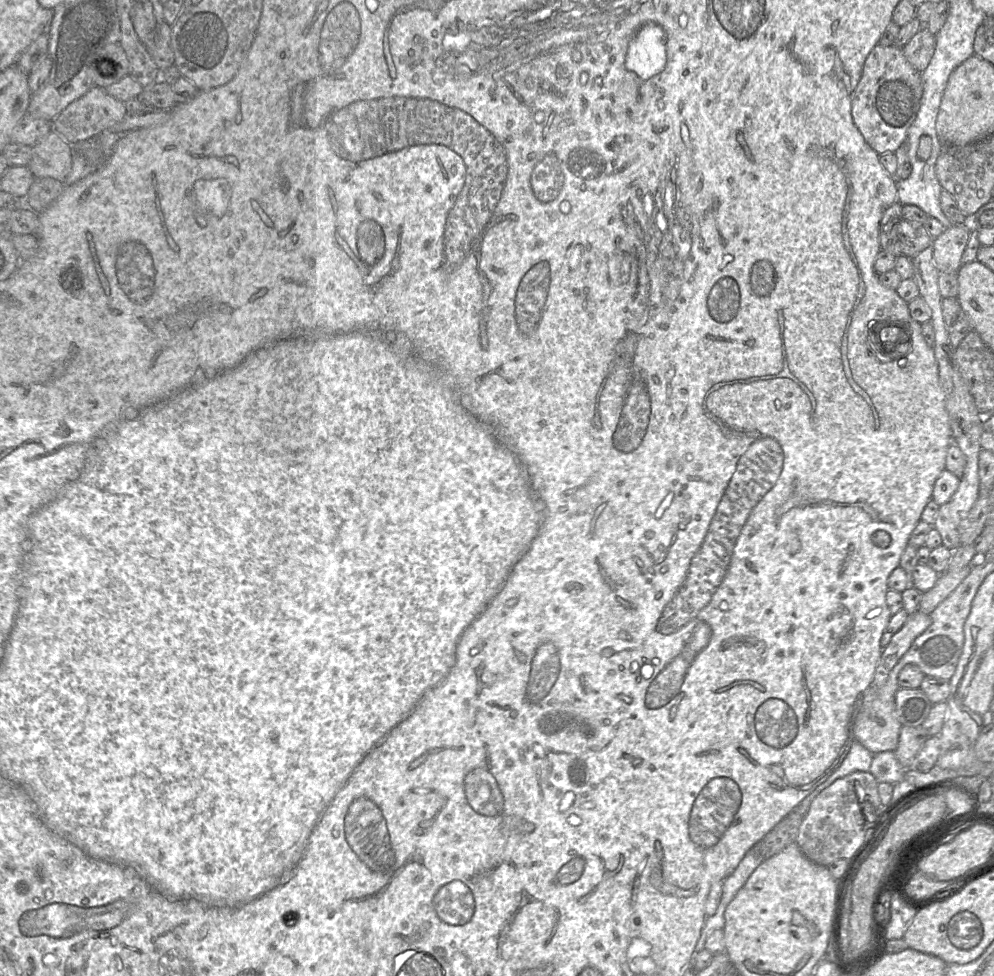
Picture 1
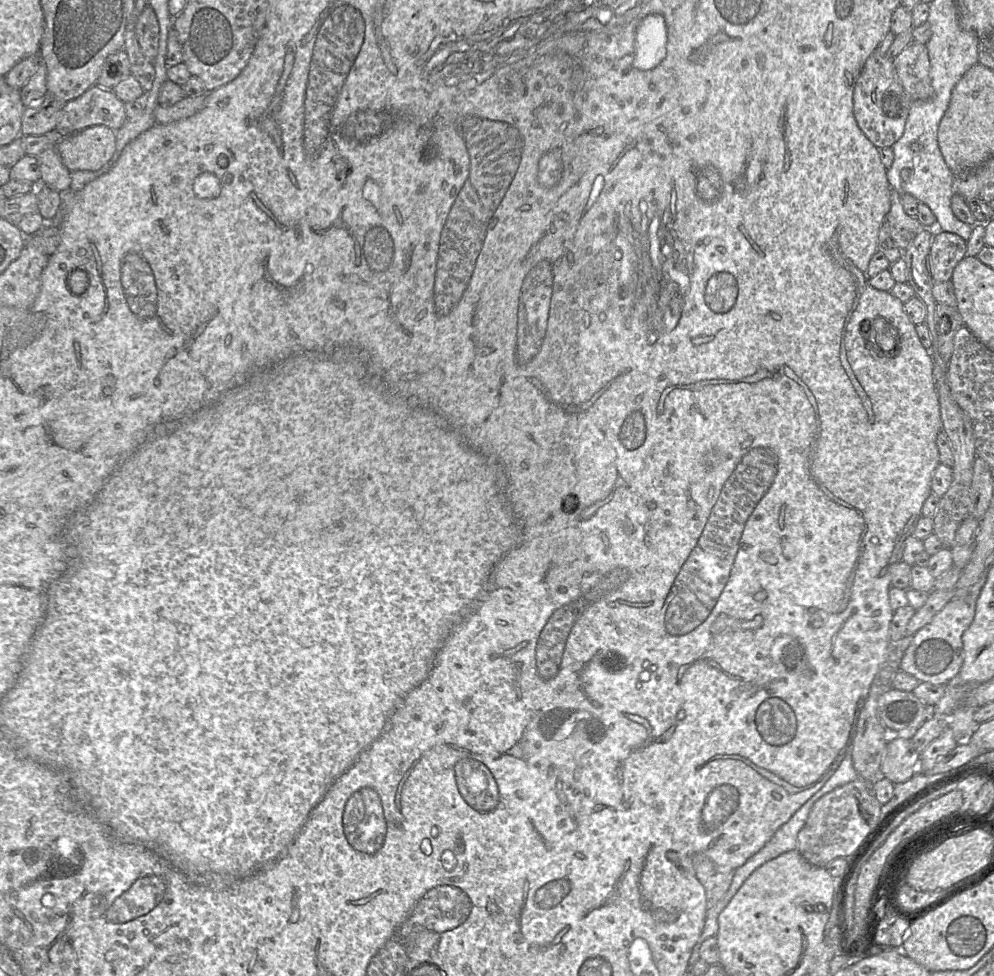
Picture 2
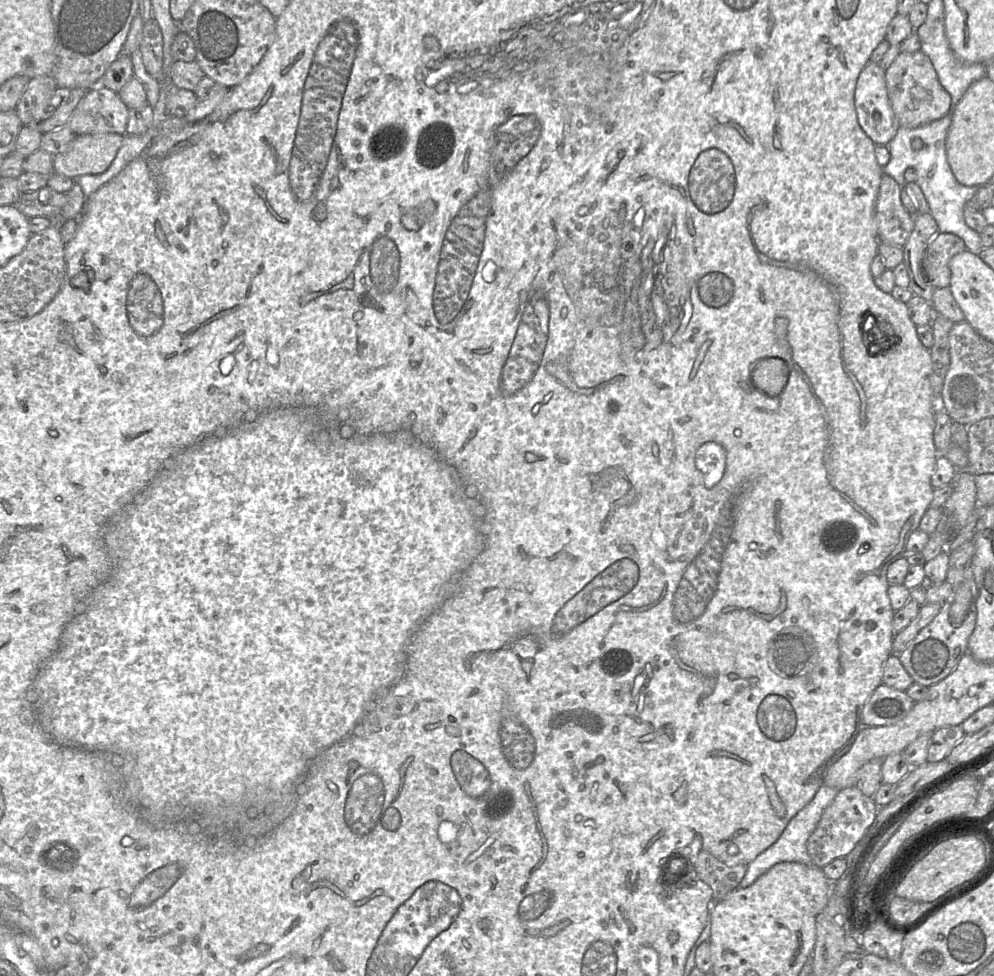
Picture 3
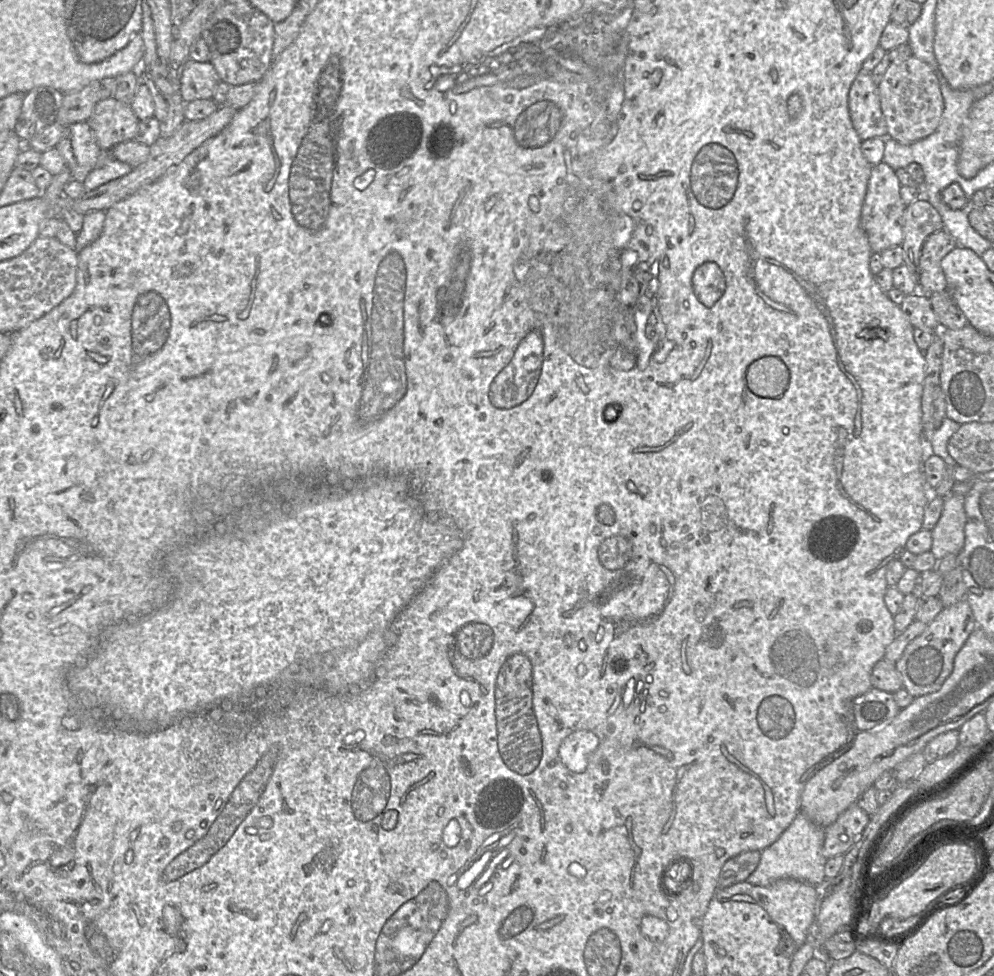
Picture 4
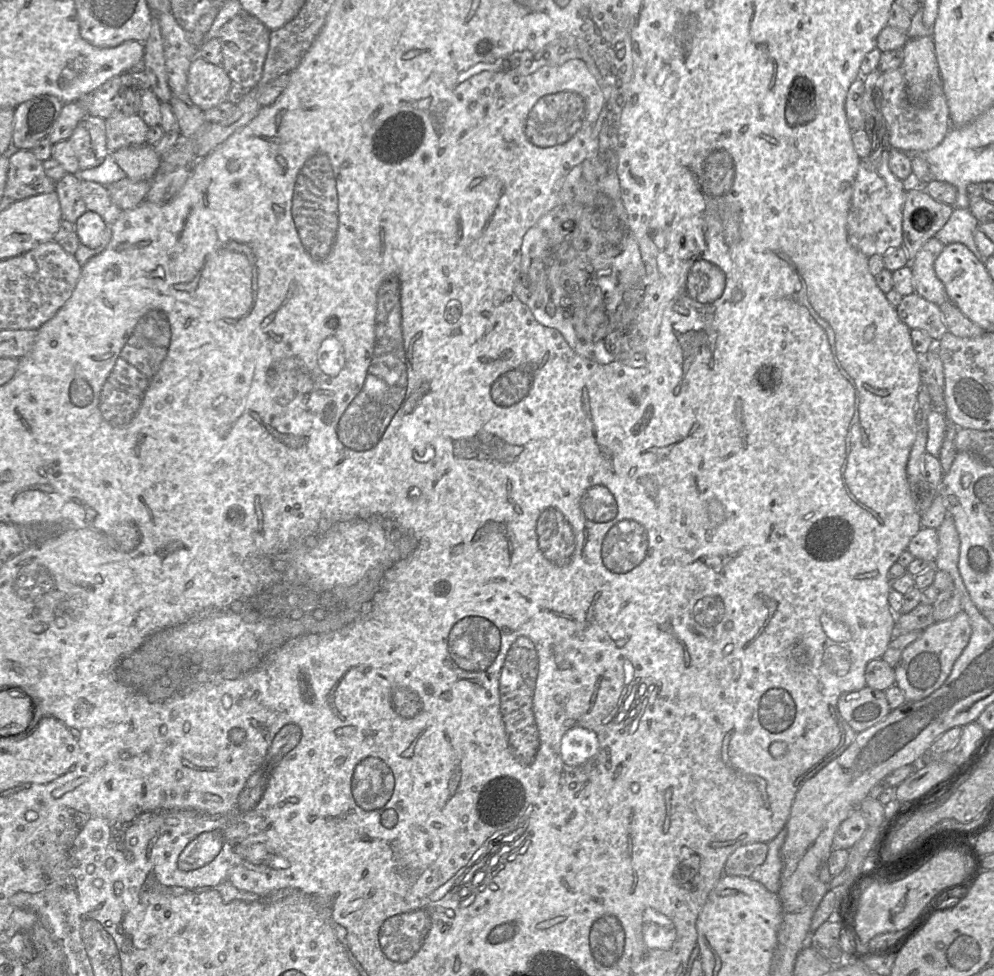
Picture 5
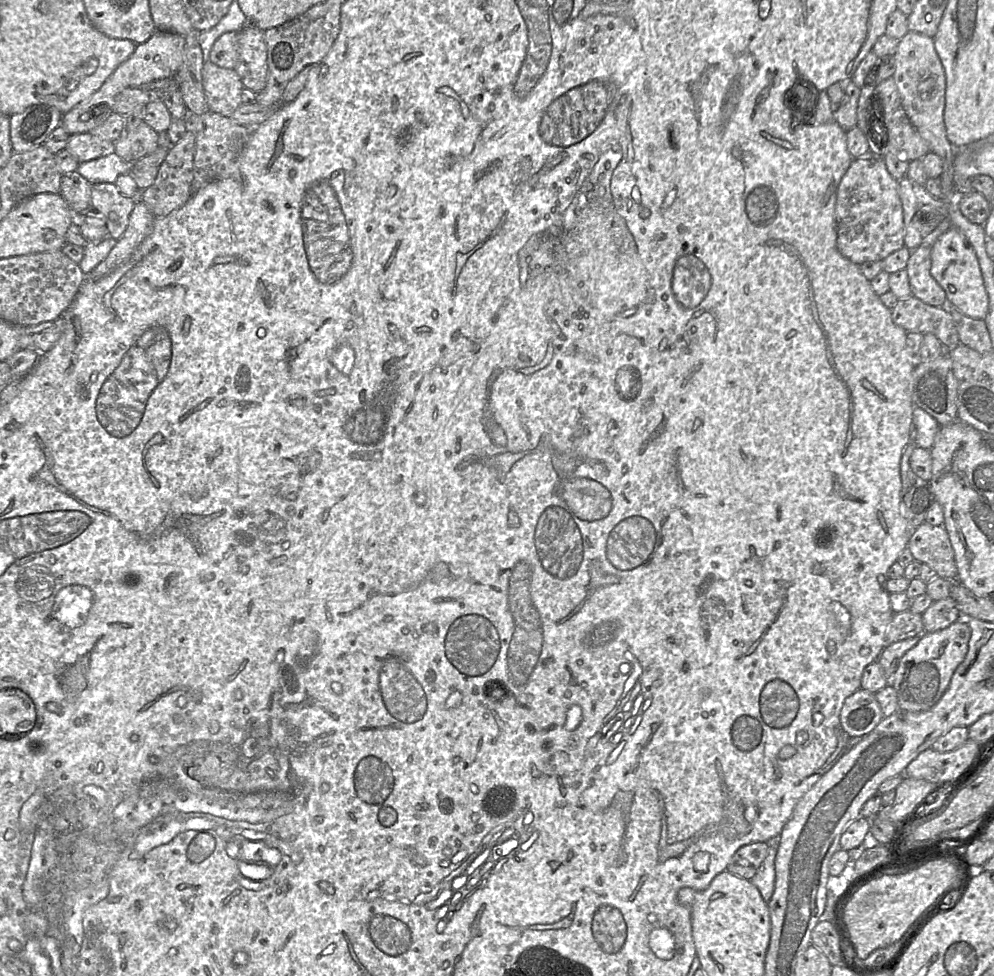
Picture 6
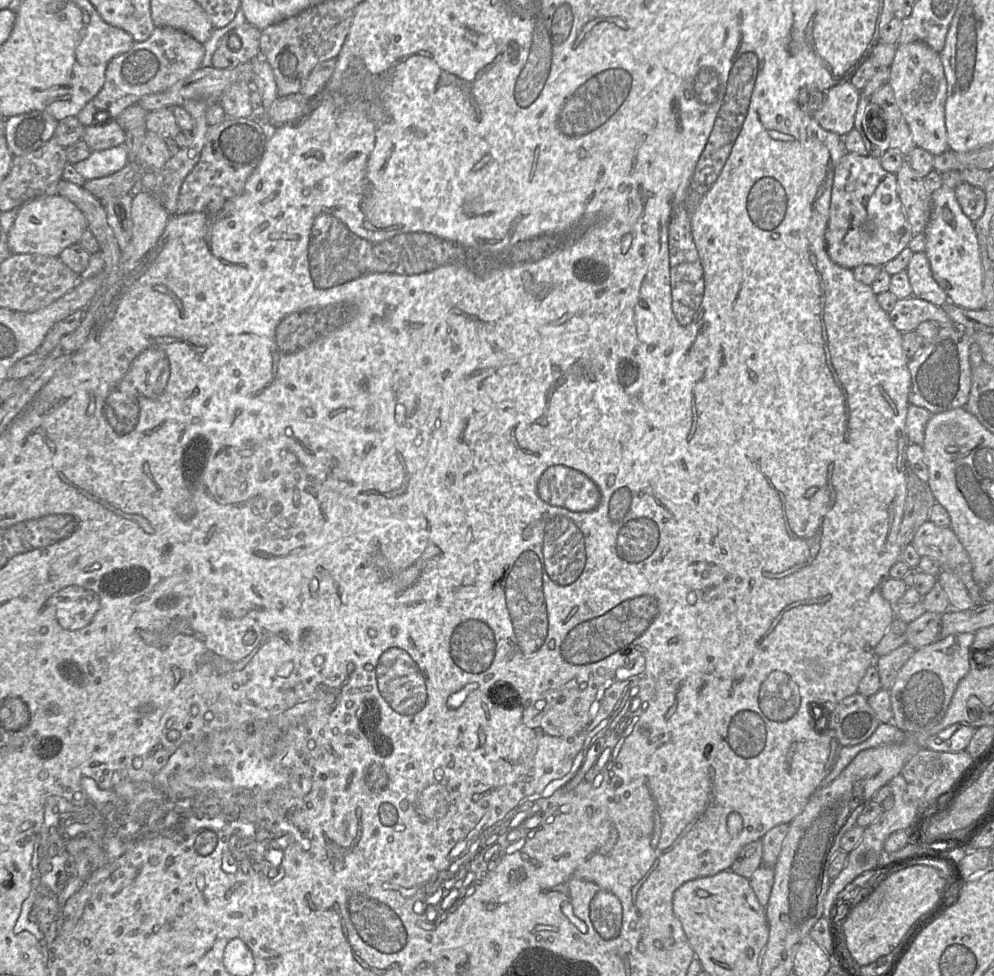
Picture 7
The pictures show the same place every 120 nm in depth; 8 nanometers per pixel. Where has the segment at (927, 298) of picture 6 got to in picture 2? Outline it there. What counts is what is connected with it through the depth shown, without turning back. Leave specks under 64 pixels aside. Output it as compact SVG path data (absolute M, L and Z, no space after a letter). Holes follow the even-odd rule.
M934 229L929 253L929 270L934 282L951 280L954 268L966 253L967 242L963 238Z

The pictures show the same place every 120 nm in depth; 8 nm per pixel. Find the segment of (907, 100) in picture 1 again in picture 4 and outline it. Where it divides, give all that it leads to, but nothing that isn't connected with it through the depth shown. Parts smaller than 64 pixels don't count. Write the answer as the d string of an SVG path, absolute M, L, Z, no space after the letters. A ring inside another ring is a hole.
M860 70L850 87L848 103L852 124L862 141L873 137L888 138L879 88L871 72Z

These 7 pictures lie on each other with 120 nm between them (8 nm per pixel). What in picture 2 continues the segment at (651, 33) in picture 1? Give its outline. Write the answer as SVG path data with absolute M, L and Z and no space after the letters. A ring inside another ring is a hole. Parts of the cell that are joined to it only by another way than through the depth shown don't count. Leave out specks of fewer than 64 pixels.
M645 17L635 36L635 67L641 70L654 69L666 53L667 27L663 17Z

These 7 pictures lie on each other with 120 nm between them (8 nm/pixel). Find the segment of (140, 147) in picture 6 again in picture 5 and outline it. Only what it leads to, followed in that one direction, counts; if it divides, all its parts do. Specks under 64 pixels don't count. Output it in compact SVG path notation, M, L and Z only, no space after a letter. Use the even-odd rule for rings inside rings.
M115 112L105 119L107 148L113 153L121 148L147 144L148 126L138 115Z

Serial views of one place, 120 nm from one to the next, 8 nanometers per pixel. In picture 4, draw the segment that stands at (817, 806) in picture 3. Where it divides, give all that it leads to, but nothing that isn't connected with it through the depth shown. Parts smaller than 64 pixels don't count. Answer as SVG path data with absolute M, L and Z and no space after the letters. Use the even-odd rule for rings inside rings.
M802 813L770 846L761 851L757 868L746 879L752 885L768 886L779 879L794 879L820 888L827 883L824 866L827 859L823 856L824 828L809 820Z

